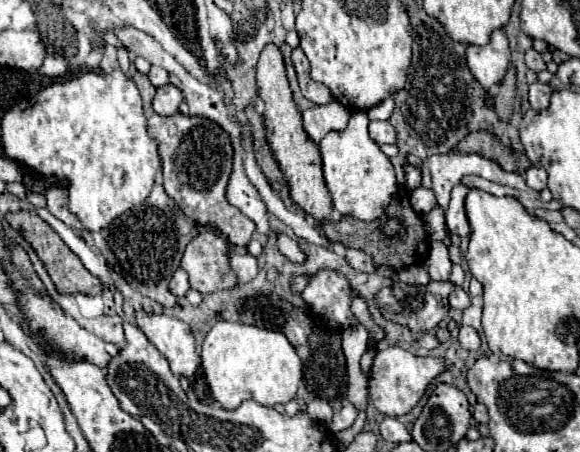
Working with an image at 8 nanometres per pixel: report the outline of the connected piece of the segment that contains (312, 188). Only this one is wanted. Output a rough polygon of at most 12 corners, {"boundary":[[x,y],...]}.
{"boundary":[[280,49],[258,59],[270,147],[292,201],[332,213],[318,145],[302,127]]}

